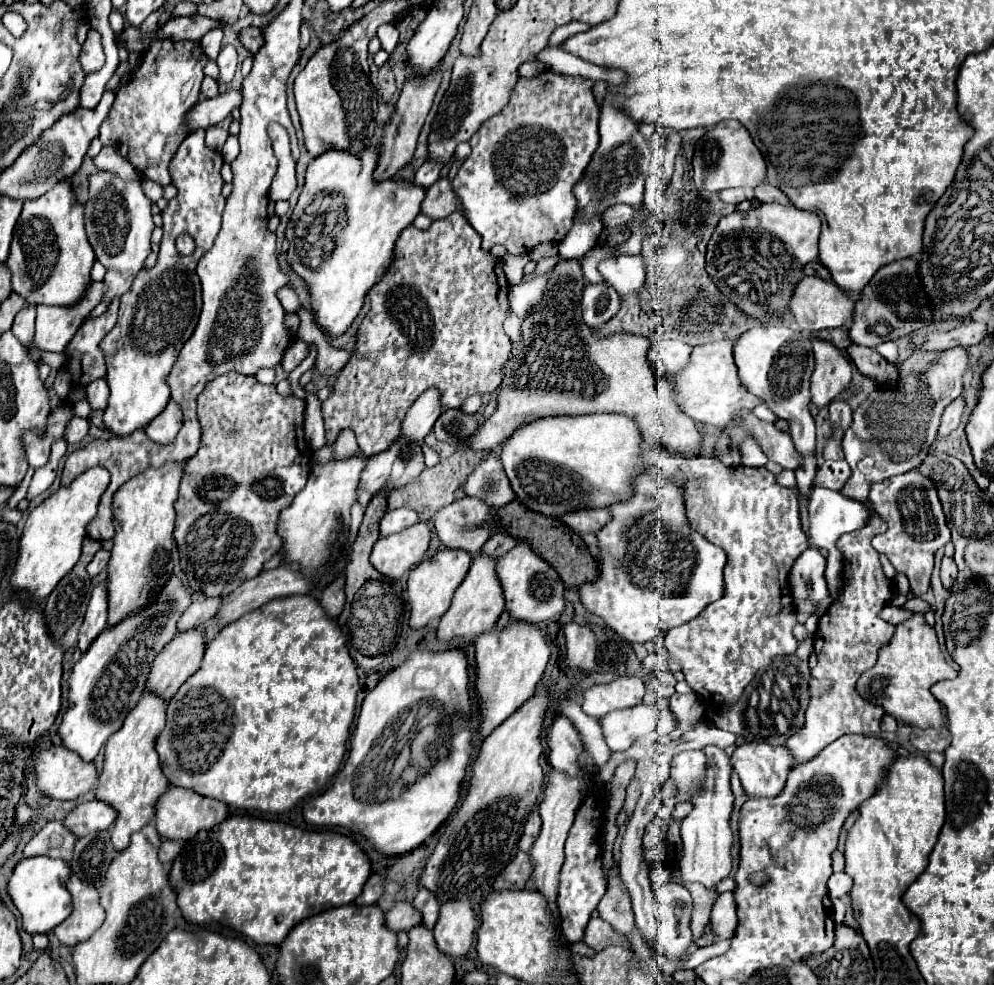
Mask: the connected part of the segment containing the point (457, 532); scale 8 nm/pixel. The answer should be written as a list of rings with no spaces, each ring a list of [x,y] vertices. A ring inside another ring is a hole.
[[[463,497],[439,509],[433,521],[445,547],[463,549],[469,555],[475,555],[493,533],[493,527],[487,527],[487,519],[491,519],[491,515],[493,509],[479,499]]]

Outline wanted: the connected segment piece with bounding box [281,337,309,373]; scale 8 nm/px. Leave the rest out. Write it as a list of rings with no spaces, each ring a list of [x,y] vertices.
[[[299,337],[291,339],[291,347],[287,347],[287,355],[283,355],[283,371],[289,373],[293,371],[305,357],[309,355],[309,343],[305,343]]]

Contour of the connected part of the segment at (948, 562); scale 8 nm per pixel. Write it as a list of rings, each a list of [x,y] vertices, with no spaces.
[[[943,557],[941,561],[941,581],[945,589],[951,589],[951,585],[955,583],[957,577],[957,565],[953,561],[953,557]]]

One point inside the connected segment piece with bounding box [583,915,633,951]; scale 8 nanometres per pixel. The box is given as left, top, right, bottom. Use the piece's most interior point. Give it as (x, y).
(598, 934)

